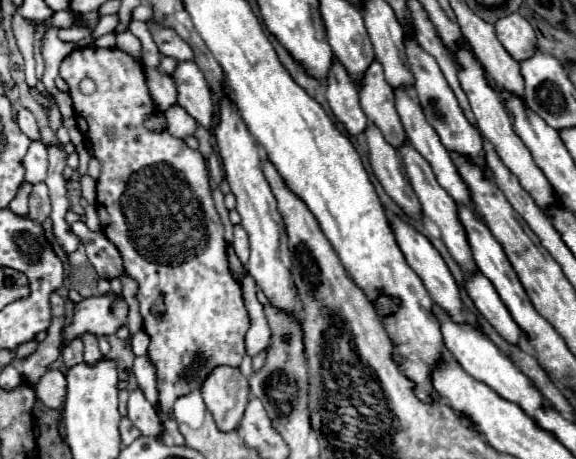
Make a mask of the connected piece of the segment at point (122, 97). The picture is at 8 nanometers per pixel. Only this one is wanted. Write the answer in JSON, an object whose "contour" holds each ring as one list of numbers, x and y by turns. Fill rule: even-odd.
{"contour":[[77,48,61,62,61,78,69,84,79,130,93,144,95,158,101,162,95,204,101,230,119,248,125,272,139,284,143,328,151,336,147,354,157,366,159,406,163,412,173,414,175,398,199,388,215,366,241,364,245,352,243,338,249,328,241,284,233,280,227,266,223,224,211,196,209,172,203,156,191,150,181,138,171,136,167,130,157,132,145,126,145,120,153,116,157,108,149,94,143,66,131,54,119,48],[83,78,91,78,97,84,95,94,83,96,79,92],[161,292,165,294,165,310,157,316,153,314,153,306]]}

